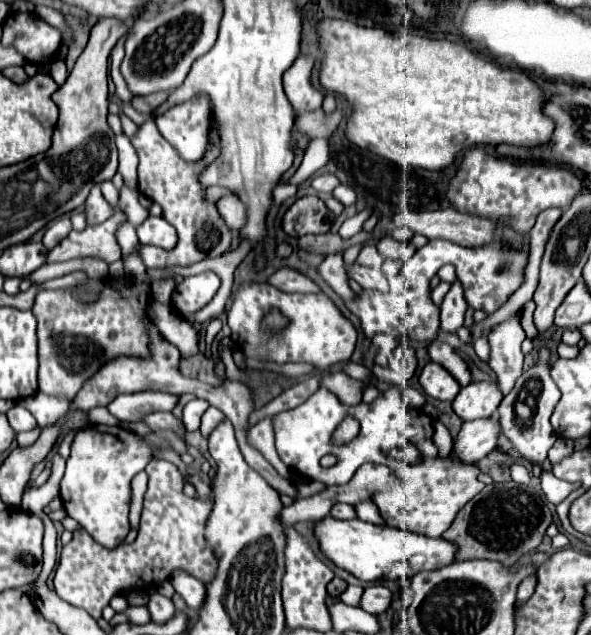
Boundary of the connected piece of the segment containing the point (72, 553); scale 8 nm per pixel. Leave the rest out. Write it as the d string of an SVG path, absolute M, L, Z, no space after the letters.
M151 459L145 473L149 475L149 489L145 493L139 535L131 545L121 543L117 549L105 549L95 543L83 527L79 527L73 531L71 543L63 547L61 561L55 571L55 591L63 601L85 609L93 619L101 617L103 607L109 605L113 595L127 593L131 589L149 591L159 581L169 579L175 569L185 569L203 583L209 583L215 575L217 559L207 549L203 537L205 521L213 509L213 497L185 497L183 475L171 461Z

